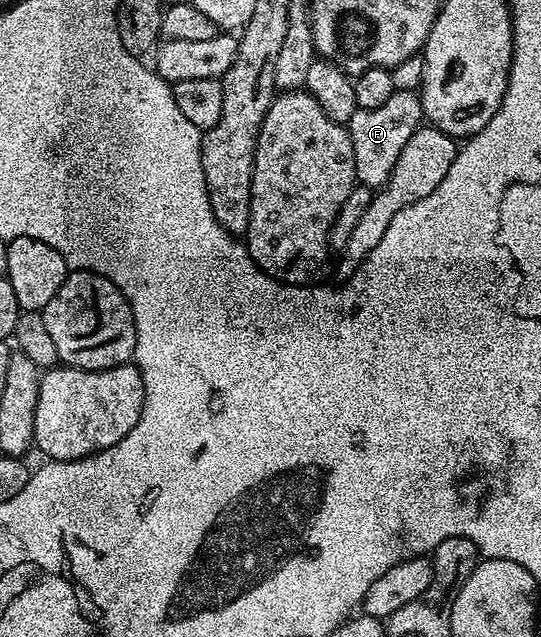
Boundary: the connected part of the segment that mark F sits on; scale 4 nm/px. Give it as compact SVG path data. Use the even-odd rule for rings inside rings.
M397 89L390 100L386 100L386 104L379 108L356 109L346 125L350 144L354 144L354 168L359 185L379 188L388 183L402 148L406 148L406 140L410 140L410 136L414 136L414 132L420 129L423 118L424 109L415 89Z

